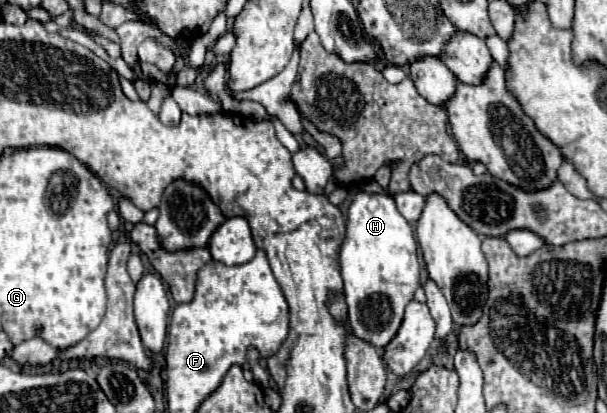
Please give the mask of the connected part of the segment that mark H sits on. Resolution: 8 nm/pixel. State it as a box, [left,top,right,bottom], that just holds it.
[342,190,420,348]

